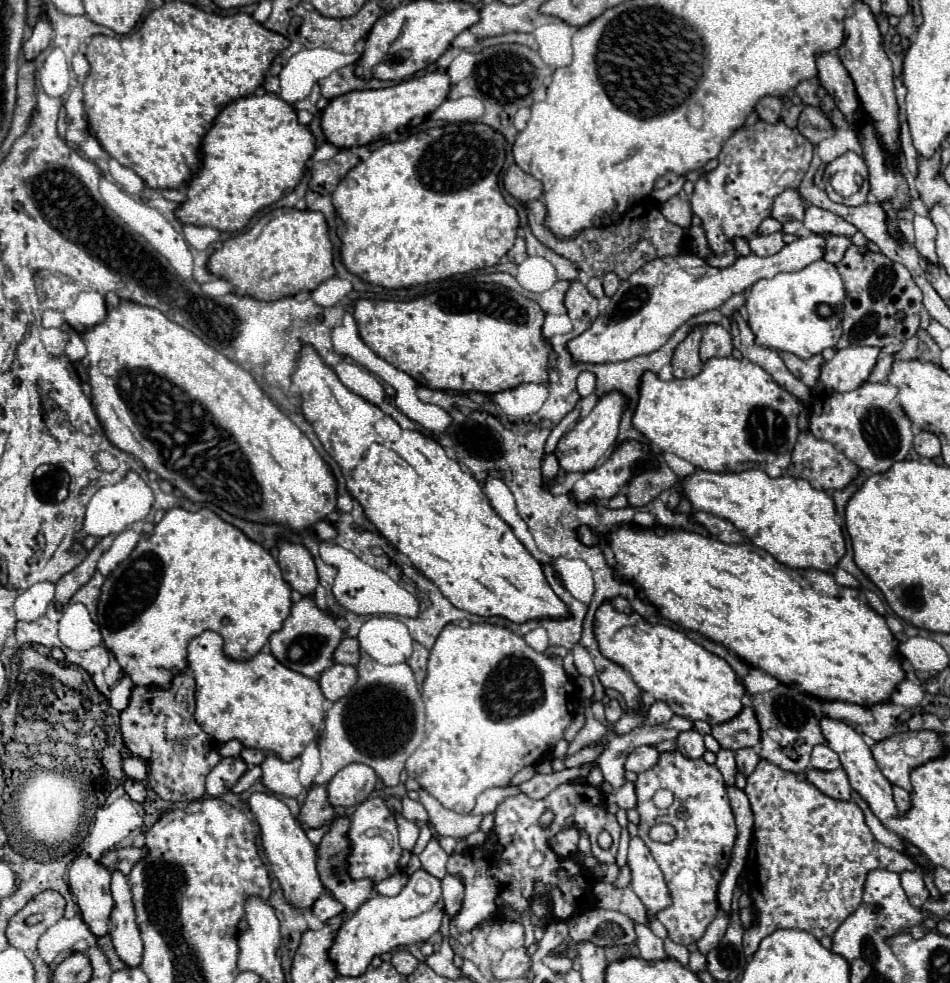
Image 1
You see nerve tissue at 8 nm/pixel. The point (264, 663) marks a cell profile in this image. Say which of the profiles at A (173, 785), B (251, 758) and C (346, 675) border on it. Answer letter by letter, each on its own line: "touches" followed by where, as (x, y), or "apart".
A: touches (194, 710)
B: touches (256, 749)
C: touches (321, 690)

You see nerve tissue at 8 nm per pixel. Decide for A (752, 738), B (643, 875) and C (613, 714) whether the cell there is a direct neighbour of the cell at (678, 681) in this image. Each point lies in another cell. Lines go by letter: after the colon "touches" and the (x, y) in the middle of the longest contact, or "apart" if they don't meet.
A: touches (730, 719)
B: apart
C: apart

